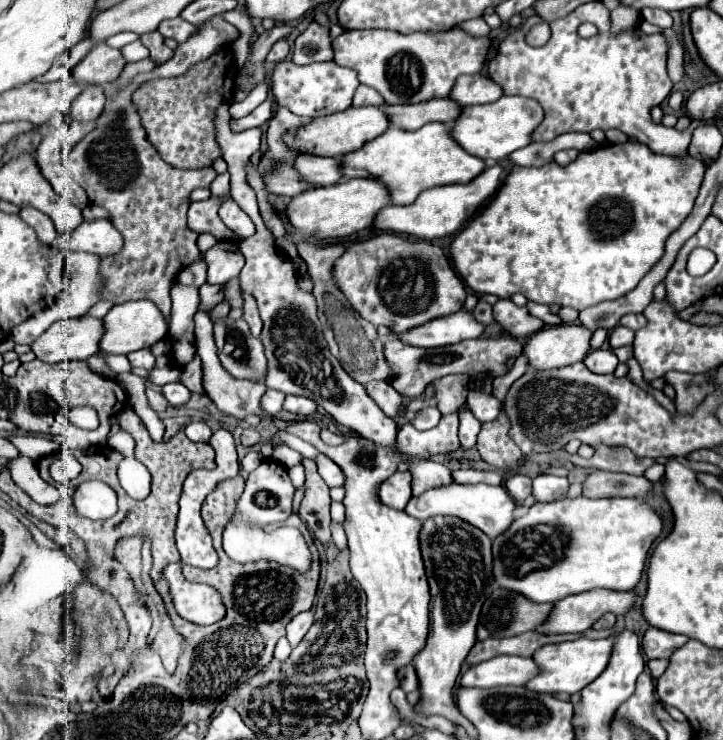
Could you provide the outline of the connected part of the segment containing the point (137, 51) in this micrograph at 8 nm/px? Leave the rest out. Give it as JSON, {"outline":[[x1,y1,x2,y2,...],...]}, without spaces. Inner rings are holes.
{"outline":[[139,40,127,44,121,52,123,52,123,56,125,56,127,62,137,62,137,60,143,60,143,58,149,56,149,50,147,50]]}

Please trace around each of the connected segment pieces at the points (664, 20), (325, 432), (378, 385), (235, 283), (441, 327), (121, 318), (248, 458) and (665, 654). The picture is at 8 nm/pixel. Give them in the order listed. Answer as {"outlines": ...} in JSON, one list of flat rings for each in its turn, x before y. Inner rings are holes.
{"outlines":[[[645,8,645,10,641,12,641,16,643,16,643,20,647,20,647,22,659,26,659,28,671,28,671,24,673,24,671,16,669,16,667,12,663,12,663,10,651,10,651,8]],[[323,428,320,433,320,437,323,440,323,442,333,446,341,445,345,442,345,440,349,436,357,436,357,435,359,434,355,431,350,431,347,434,336,434,326,428]],[[371,382,365,384,365,388,387,416,395,418,403,410,403,396,399,396,399,392,389,382]],[[234,278,226,284,224,292,225,300,227,300,231,308,242,308,243,299,242,291,240,289,239,278]],[[459,310,451,316,441,316,429,320,427,324,415,326,403,334,397,334,397,338,403,344,411,344,417,348,435,348,435,346,457,344,469,338,479,338,483,330,485,326,477,324,469,310]],[[147,300,113,306,103,318,103,328,105,332,99,342,99,350,105,354,129,354,141,348,149,348,151,344,155,344,167,334,167,324,163,320,163,314,153,302,147,302]],[[247,452,245,454,245,458,241,460,241,470,245,472,245,474,249,474,249,472,253,472,259,464,261,464,261,454,259,452]],[[649,628,643,636,643,652,647,658,669,658,689,638,681,634,669,634,657,628]]]}

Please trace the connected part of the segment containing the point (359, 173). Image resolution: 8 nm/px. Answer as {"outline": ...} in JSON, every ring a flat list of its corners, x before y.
{"outline":[[425,124,415,132,407,132,395,126,389,126,387,132,369,140,357,152,341,156,341,174,343,178,373,178,381,180,387,190,393,206,405,206,415,202,419,192,445,184,465,184,473,180,483,168,485,162,467,154,451,136,449,124]]}

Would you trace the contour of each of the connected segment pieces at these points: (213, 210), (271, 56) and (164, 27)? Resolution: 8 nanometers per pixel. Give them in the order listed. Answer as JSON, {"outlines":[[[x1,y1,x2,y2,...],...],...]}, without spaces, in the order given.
{"outlines":[[[213,196,205,202,193,202,189,208,189,214,187,214,187,226,197,234,209,232,217,240,237,240,239,236,233,230,229,230,217,214,219,202,221,200,213,198]],[[281,38,273,44,271,52,267,54,267,60,269,62,279,62,279,60,285,60,287,56,289,56,289,42,287,42,287,38]],[[175,18,175,20,163,20,163,24,159,24,159,32,165,38,175,38,177,42,187,42,199,28,189,24,183,18]]]}

